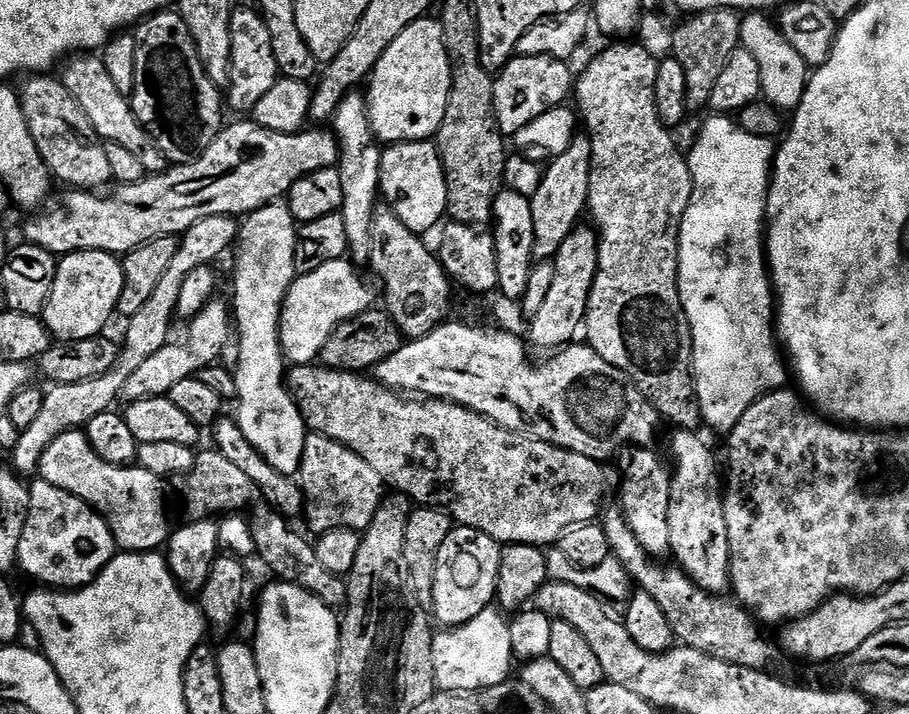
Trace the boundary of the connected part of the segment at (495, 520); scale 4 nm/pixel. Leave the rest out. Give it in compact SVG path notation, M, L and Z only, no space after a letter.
M297 364L289 367L286 372L286 383L292 401L298 406L298 410L304 419L305 429L309 433L325 436L358 454L372 469L377 472L389 489L395 490L399 495L415 502L420 506L445 509L457 525L473 528L482 534L490 534L501 546L505 544L534 544L537 546L555 545L572 528L579 524L593 523L601 515L604 504L604 472L597 461L592 460L585 454L575 453L574 450L562 449L550 442L535 440L520 432L512 432L506 428L500 428L493 420L487 420L482 414L472 412L461 404L450 404L446 400L434 400L431 398L405 398L401 393L384 387L379 380L369 378L364 374L344 372L315 364Z

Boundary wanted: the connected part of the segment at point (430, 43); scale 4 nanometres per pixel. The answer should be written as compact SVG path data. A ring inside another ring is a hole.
M425 18L406 26L406 30L402 30L402 34L398 34L398 38L390 42L390 50L386 50L382 58L378 58L378 66L366 84L370 126L377 141L384 146L405 144L411 140L431 141L442 126L451 89L450 58L446 54L446 42L442 38L439 19Z

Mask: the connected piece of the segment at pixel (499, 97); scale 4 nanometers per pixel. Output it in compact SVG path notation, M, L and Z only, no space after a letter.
M518 56L504 68L501 68L494 80L494 110L496 121L505 137L512 138L522 126L534 122L538 114L546 114L546 110L559 108L564 100L573 95L574 72L562 60L549 56Z

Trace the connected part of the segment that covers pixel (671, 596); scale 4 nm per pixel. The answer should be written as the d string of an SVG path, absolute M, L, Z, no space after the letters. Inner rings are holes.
M605 511L602 516L612 556L618 562L622 562L633 585L639 591L650 594L654 602L658 602L662 614L666 614L666 622L670 622L673 637L683 647L702 650L702 654L710 654L734 666L746 666L750 670L766 672L775 669L776 659L782 656L781 649L773 641L772 645L760 633L761 625L747 608L735 599L724 600L728 598L702 590L684 573L683 568L671 563L664 564L668 562L661 562L652 557L642 548L638 538L634 538L634 530L630 530L623 511L615 511Z

